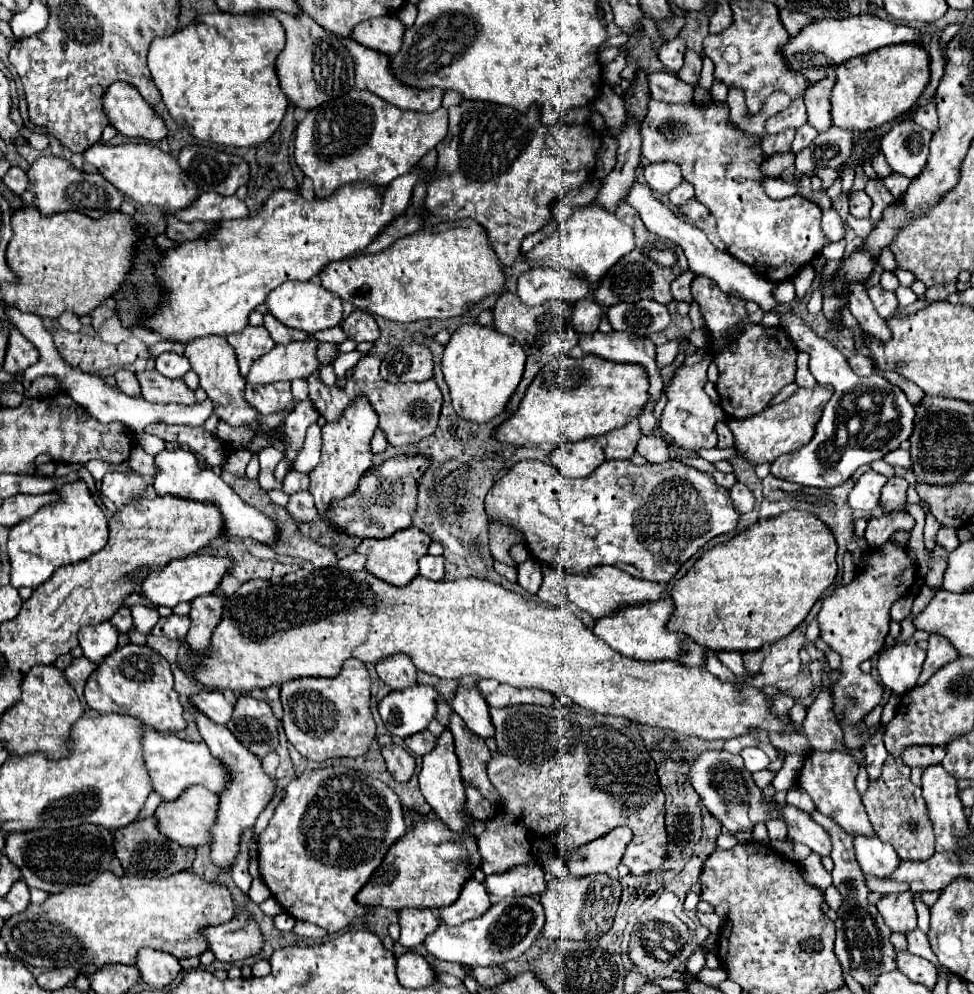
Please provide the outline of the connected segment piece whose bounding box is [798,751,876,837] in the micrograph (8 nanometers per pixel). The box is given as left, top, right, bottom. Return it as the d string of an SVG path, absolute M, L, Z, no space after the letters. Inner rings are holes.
M808 753L804 759L804 765L798 775L800 787L812 797L818 811L832 817L850 837L874 837L876 831L870 825L868 813L860 801L860 793L856 789L856 775L858 775L858 763L846 755L846 753Z

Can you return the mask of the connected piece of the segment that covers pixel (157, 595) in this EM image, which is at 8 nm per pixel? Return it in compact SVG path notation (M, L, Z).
M194 555L194 557L186 557L186 559L176 559L170 561L164 571L158 573L148 573L148 577L142 581L140 585L140 593L154 605L166 605L166 607L176 607L182 601L194 601L200 595L210 595L214 593L222 579L226 575L230 575L234 561L226 559L226 557L214 557L214 555Z

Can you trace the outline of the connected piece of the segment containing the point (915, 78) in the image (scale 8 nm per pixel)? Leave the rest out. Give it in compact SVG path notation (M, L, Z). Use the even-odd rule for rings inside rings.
M898 43L854 57L836 67L836 85L832 89L832 123L850 131L868 131L890 123L910 111L926 85L930 83L930 55L926 47Z

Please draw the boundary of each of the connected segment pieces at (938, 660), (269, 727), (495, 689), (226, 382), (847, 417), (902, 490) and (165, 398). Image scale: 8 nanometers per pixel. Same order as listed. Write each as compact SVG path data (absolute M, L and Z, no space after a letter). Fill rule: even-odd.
M930 637L926 653L928 653L928 657L926 657L924 669L918 677L918 685L924 685L938 669L942 669L950 661L958 659L956 649L952 649L952 645L948 645L948 641L944 641L944 637Z
M242 695L226 725L236 739L260 759L278 745L278 721L266 701Z
M488 679L478 681L478 687L490 707L510 707L510 705L524 705L524 703L550 707L554 703L554 697L540 689L516 689Z
M204 337L200 341L190 341L184 349L184 355L190 359L192 363L192 371L196 371L196 375L200 377L200 387L208 393L208 397L212 401L218 401L220 409L216 409L218 419L226 421L228 425L240 427L240 425L248 425L252 427L256 433L264 433L262 429L258 429L258 411L254 411L246 401L244 401L244 385L246 381L240 377L238 373L238 361L236 361L236 353L232 349L232 345L226 341L226 337Z
M792 311L780 313L780 325L792 337L796 349L806 351L810 355L808 369L816 377L818 385L832 387L832 399L826 403L822 417L816 423L816 433L812 441L800 447L798 451L778 457L778 461L770 465L770 475L804 487L832 489L852 479L858 467L884 459L886 453L896 451L900 443L910 439L914 431L912 425L914 425L916 411L900 387L892 385L888 379L880 377L878 373L872 373L868 377L856 377L856 373L850 369L844 355L826 339L818 337ZM836 413L838 413L838 425L836 425ZM856 421L860 421L858 429L856 429L858 425Z
M902 477L888 479L888 485L884 487L884 493L882 493L882 499L880 499L882 515L908 513L906 511L906 505L908 505L906 491L908 491L908 483Z
M142 371L136 373L142 397L152 403L184 403L192 405L196 401L194 391L188 389L184 379L168 379L154 371Z

